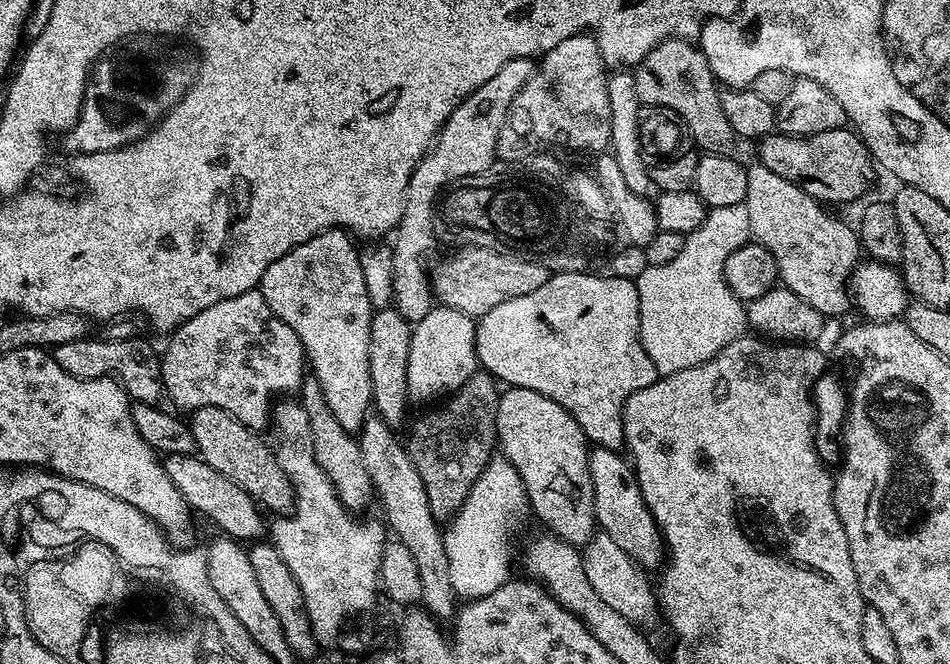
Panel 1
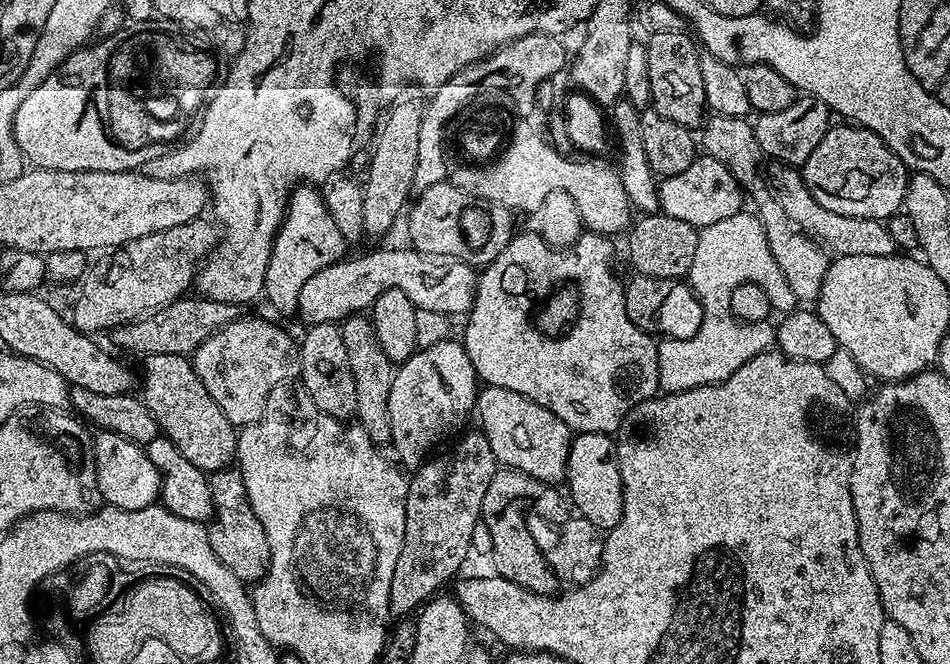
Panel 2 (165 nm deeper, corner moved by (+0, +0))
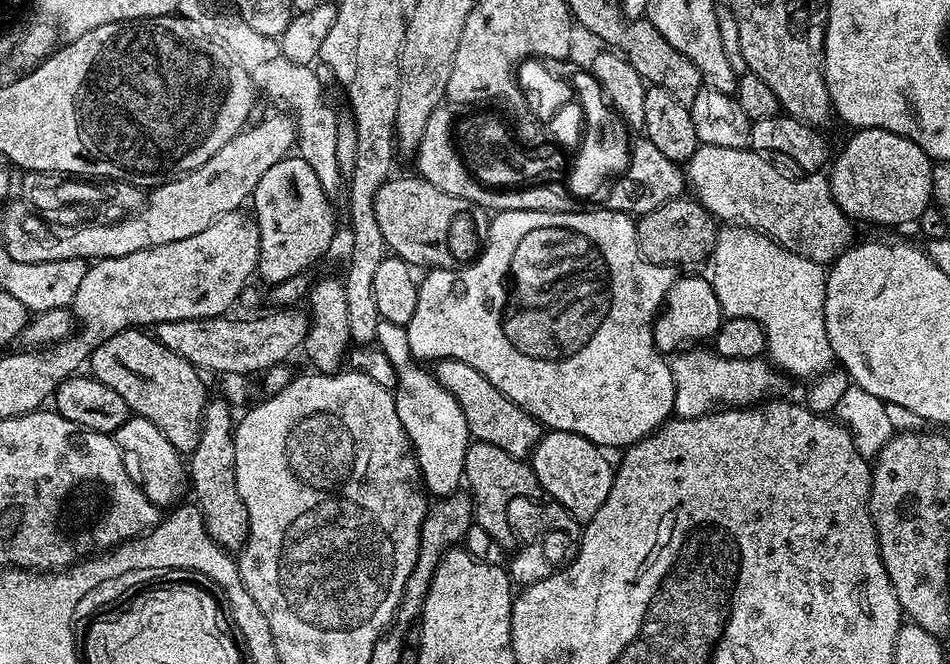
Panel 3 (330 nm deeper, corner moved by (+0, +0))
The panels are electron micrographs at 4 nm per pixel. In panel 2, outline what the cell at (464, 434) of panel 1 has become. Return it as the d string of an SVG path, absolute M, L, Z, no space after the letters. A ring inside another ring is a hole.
M465 431L465 436L449 452L425 459L411 473L406 498L406 534L402 538L402 554L398 554L398 566L394 566L394 578L390 581L388 610L393 617L411 617L433 599L443 589L440 587L457 575L455 572L463 566L472 548L472 535L476 528L478 532L481 523L482 498L486 498L490 478L498 471L490 442L483 431L475 431Z

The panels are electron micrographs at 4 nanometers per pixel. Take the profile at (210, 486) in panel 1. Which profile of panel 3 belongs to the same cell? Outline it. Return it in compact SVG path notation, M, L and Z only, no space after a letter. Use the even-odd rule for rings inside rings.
M135 414L129 415L128 420L118 426L114 439L122 454L126 474L130 474L130 478L139 484L146 498L150 498L150 502L154 502L157 508L168 510L185 499L190 488L185 457L170 442L170 438L166 438L166 434L154 426L154 422Z

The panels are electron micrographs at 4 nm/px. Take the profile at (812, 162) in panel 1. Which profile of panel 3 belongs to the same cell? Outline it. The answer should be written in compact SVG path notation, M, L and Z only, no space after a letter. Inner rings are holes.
M862 128L851 133L853 136L844 144L840 153L831 161L828 185L832 188L838 206L853 221L865 220L868 224L910 224L915 225L932 199L932 169L930 159L910 138L902 138L890 130Z

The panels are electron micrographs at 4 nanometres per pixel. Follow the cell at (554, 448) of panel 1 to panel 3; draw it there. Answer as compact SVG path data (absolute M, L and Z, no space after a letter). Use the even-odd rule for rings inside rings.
M437 360L434 364L434 374L454 398L462 406L462 414L466 414L466 426L473 441L490 442L490 446L498 446L498 450L506 450L506 454L521 458L531 457L542 435L542 425L526 410L522 410L506 394L502 394L474 366L461 360Z

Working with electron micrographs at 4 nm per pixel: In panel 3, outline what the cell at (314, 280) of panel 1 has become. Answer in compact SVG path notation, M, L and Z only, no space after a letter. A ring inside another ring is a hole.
M289 154L283 160L274 162L274 166L270 166L270 170L266 170L262 178L258 178L258 186L252 191L250 204L251 207L256 207L254 215L260 231L258 276L265 280L265 285L286 282L286 278L307 273L307 268L315 260L320 260L327 254L328 247L336 236L336 212L332 209L333 201L322 190L322 182L318 182L310 162L306 162L299 154Z

